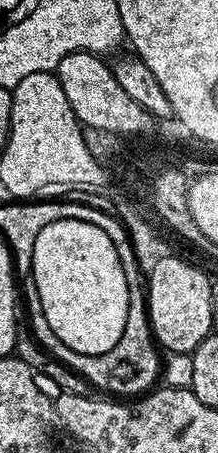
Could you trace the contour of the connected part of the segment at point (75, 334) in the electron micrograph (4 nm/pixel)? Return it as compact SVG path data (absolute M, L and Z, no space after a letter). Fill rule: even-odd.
M71 218L50 223L38 235L37 244L33 247L31 276L35 279L47 321L55 325L55 333L63 337L68 349L92 357L117 347L129 315L129 287L125 283L125 271L121 271L121 259L115 250L114 240L102 224Z

